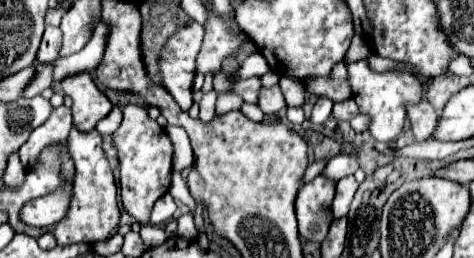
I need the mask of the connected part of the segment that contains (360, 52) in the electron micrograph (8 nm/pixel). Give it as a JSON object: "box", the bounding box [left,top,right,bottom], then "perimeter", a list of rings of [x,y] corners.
{"box":[344,34,371,64],"perimeter":[[[355,34],[352,37],[350,47],[344,58],[344,62],[348,64],[357,60],[366,59],[370,54],[371,49],[368,44],[366,44],[360,36]]]}

